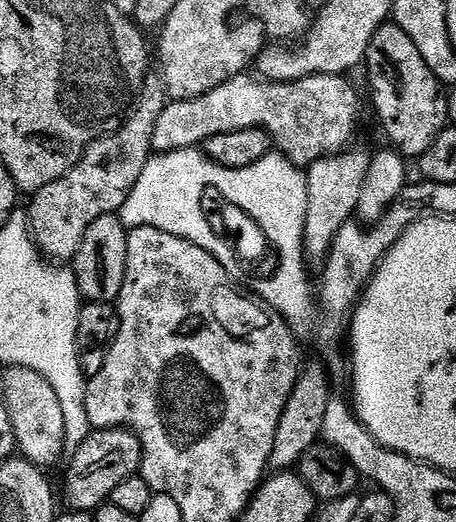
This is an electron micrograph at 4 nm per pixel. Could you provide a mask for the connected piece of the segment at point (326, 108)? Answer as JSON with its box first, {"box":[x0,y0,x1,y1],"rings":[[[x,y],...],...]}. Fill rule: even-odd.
{"box":[211,74,361,168],"rings":[[[244,74],[229,80],[235,88],[231,88],[227,100],[219,100],[219,124],[211,124],[215,136],[260,128],[269,133],[282,155],[302,168],[310,167],[322,156],[338,155],[350,145],[359,122],[361,100],[348,77],[311,75],[289,83],[277,83],[252,76]]]}

